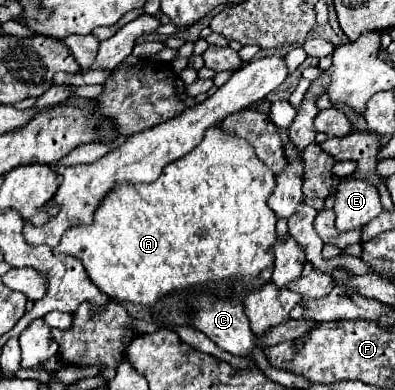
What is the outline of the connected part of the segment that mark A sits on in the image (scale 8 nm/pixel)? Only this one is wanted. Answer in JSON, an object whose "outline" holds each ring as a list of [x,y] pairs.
{"outline":[[[210,127],[198,147],[166,165],[154,183],[116,183],[94,211],[94,223],[70,227],[52,251],[80,259],[90,281],[110,299],[142,305],[154,305],[162,295],[208,279],[258,277],[274,263],[272,247],[278,239],[276,215],[266,203],[272,189],[274,173],[260,163],[254,147],[238,135],[226,135],[222,127]]]}

